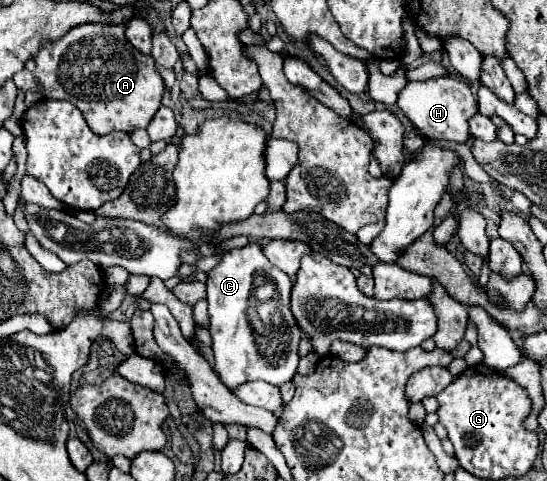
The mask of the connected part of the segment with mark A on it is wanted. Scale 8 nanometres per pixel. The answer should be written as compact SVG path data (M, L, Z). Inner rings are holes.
M78 25L58 41L46 43L34 57L34 75L44 85L44 95L74 103L96 135L148 127L162 101L164 83L154 59L130 45L124 31L124 25Z

